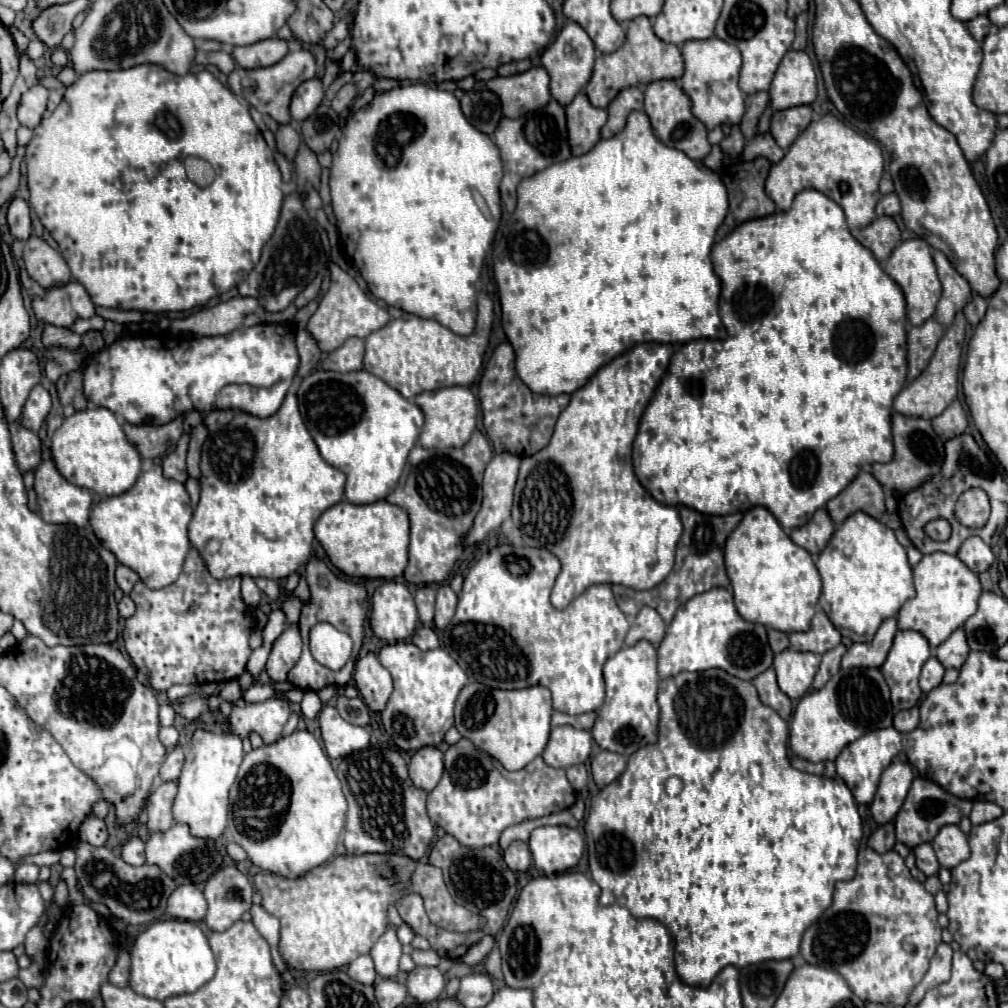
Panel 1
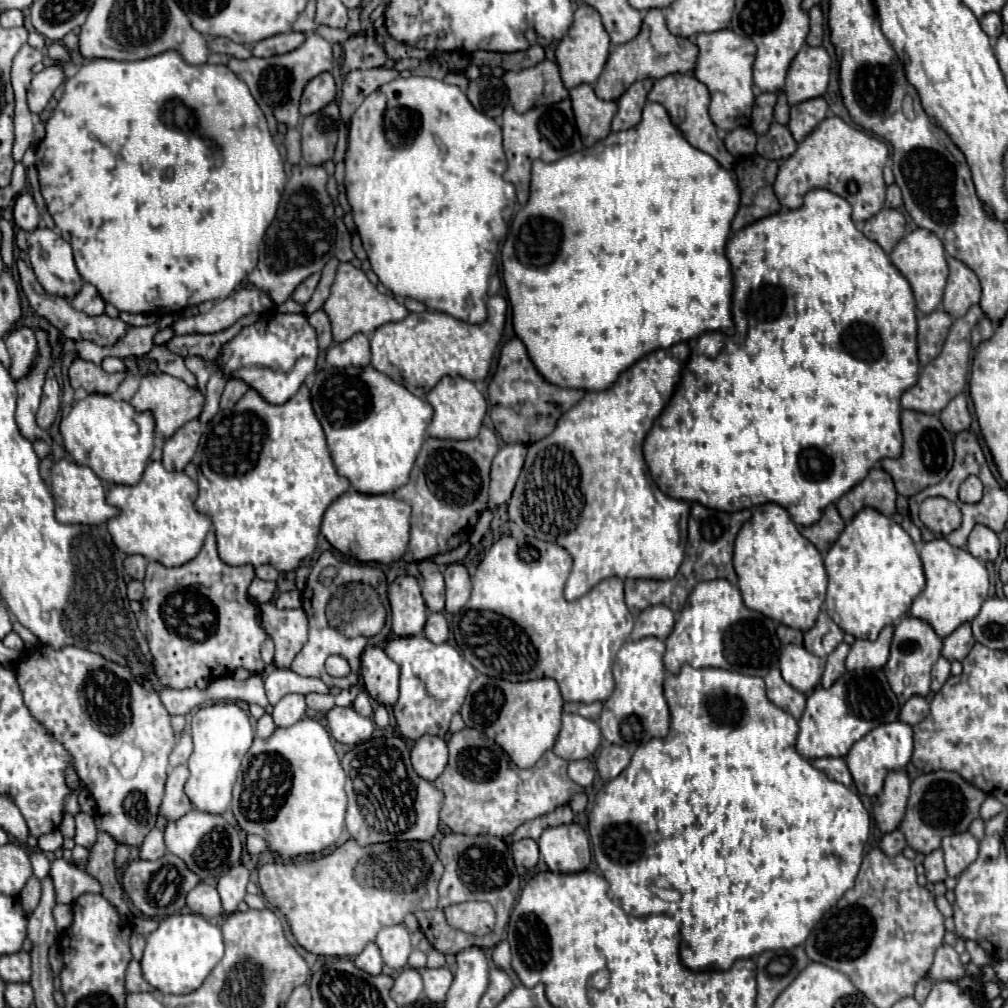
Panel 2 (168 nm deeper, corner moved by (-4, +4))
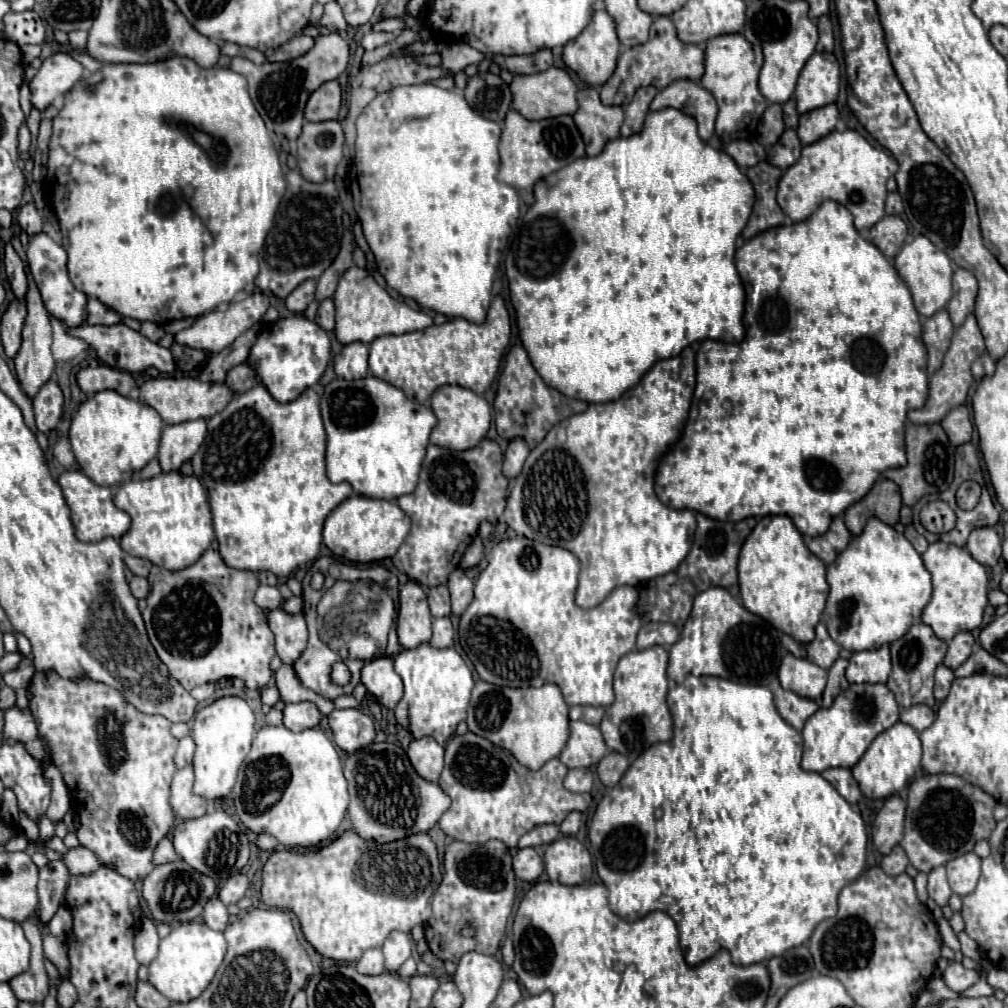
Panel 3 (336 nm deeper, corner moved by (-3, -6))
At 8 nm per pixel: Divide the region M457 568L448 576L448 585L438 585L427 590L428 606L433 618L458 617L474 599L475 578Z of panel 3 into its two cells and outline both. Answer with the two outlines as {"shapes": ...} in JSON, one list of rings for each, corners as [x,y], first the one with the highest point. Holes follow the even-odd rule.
{"shapes":[[[[457,568],[448,576],[448,590],[452,606],[452,616],[458,617],[465,612],[474,599],[475,578],[469,578],[469,572]]],[[[438,585],[427,590],[428,606],[433,618],[452,616],[452,606],[448,585]]]]}

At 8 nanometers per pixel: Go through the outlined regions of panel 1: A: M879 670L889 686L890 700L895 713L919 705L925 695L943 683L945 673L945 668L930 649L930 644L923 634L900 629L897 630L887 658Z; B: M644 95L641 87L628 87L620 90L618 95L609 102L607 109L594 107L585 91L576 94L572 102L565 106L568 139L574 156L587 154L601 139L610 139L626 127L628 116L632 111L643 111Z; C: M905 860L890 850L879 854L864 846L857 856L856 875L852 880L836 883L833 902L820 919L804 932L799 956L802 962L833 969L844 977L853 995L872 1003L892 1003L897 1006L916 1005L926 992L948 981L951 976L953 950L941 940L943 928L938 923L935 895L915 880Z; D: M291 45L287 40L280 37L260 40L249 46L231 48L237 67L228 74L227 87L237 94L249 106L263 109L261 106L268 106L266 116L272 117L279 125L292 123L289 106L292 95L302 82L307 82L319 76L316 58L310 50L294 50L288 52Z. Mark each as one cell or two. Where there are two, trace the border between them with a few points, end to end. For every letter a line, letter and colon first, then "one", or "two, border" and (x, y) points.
A: two, border (933, 653), (921, 667), (918, 676), (918, 685), (924, 695)
B: two, border (607, 109), (606, 121), (600, 128), (601, 138)
C: two, border (943, 941), (936, 947), (927, 969), (908, 996), (909, 1002)
D: two, border (288, 53), (278, 61), (267, 66), (255, 68), (237, 66)

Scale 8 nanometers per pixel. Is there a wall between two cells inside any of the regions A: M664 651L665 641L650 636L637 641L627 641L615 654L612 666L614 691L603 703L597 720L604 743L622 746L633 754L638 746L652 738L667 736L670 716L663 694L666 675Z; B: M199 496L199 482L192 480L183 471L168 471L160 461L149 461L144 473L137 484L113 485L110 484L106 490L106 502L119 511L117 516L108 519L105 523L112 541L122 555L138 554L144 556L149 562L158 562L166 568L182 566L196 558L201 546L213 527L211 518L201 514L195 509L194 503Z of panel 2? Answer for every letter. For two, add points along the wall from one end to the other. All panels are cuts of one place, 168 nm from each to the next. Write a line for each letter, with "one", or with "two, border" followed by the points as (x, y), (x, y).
A: one
B: one

